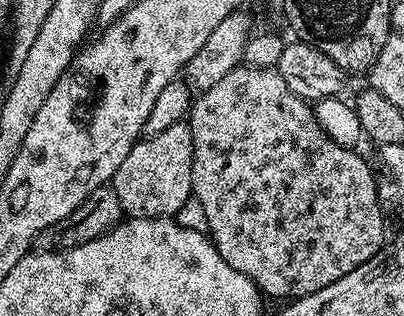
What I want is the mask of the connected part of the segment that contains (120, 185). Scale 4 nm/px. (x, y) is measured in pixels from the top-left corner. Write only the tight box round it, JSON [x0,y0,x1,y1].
[111,121,193,219]

